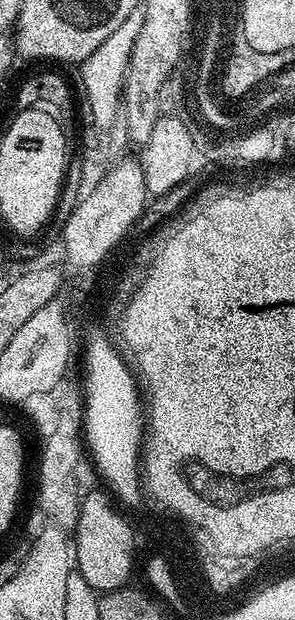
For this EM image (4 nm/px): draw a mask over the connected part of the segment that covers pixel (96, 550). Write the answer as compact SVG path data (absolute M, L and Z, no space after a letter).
M93 491L86 495L74 526L76 537L80 540L80 546L74 549L75 572L80 573L82 579L86 579L86 583L90 583L90 587L100 595L123 589L131 582L128 580L132 577L136 537L132 534L131 523L119 511L107 492Z

